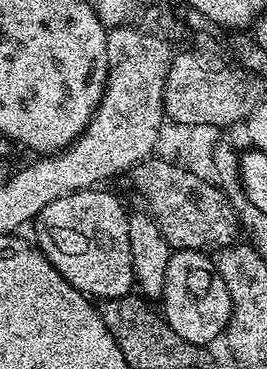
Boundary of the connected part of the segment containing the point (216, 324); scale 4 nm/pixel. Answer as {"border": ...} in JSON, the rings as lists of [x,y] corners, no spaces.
{"border":[[[177,250],[173,253],[166,268],[162,313],[170,328],[193,346],[207,347],[212,344],[208,342],[227,331],[232,318],[230,292],[226,292],[226,284],[222,284],[222,276],[218,276],[215,261],[205,251]]]}

